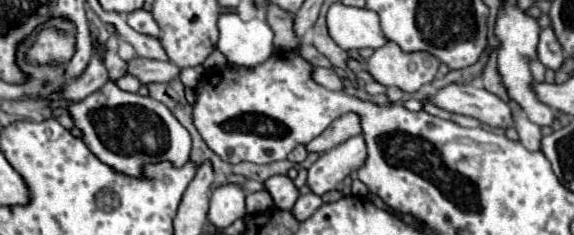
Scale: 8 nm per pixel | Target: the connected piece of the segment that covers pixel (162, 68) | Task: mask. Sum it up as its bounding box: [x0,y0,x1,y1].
[129,57,181,83]

